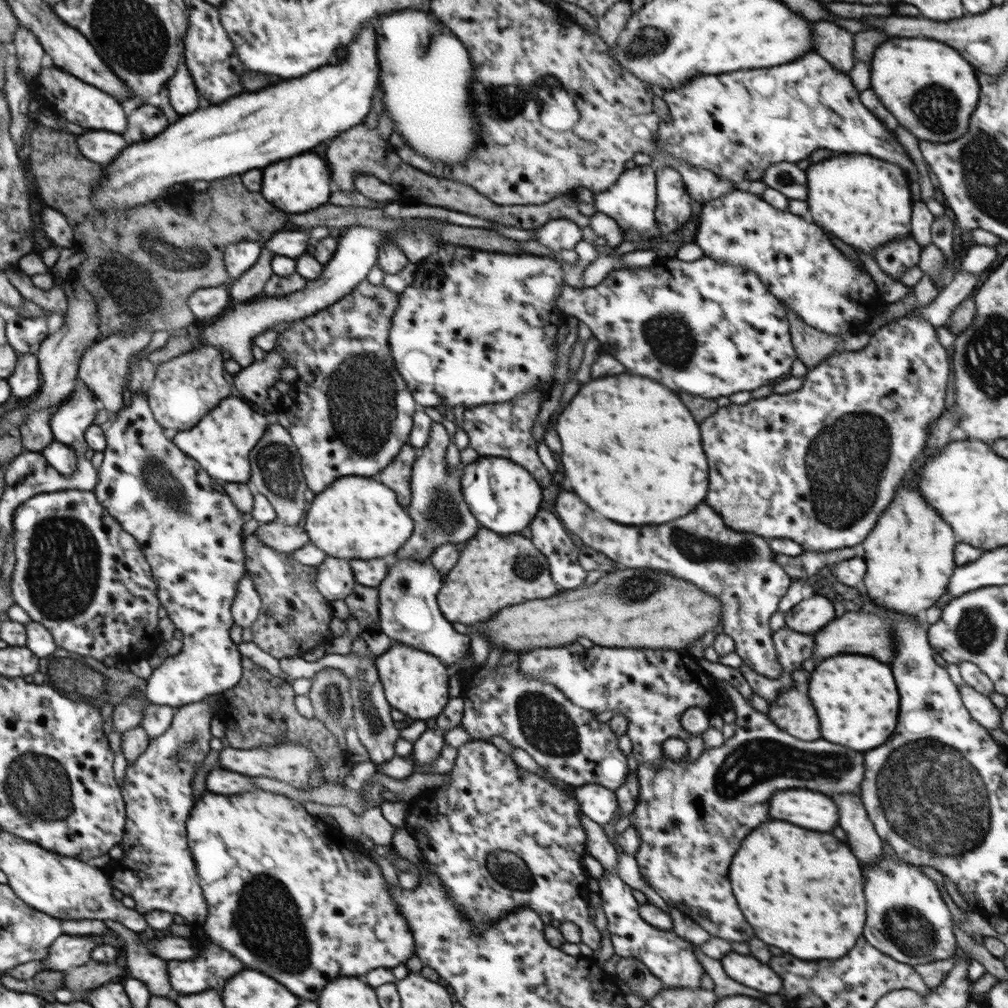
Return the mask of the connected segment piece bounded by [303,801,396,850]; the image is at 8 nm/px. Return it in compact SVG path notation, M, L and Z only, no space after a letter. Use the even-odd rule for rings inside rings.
M306 802L303 807L312 816L335 819L345 835L357 840L360 836L368 836L379 850L390 846L396 827L388 823L380 808L367 808L362 815L354 815L347 806L328 806L318 802Z

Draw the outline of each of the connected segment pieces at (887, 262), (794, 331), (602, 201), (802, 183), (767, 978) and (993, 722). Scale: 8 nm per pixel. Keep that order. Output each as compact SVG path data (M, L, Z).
M911 234L882 243L873 256L884 273L898 277L901 272L919 264L922 248Z
M786 307L786 318L798 360L806 367L818 366L841 346L842 337L826 335L807 325L790 307Z
M636 166L625 170L610 188L594 194L596 211L618 224L621 231L634 230L638 235L659 238L659 226L655 222L657 208L657 180L654 166Z
M777 162L771 164L763 174L763 180L768 187L784 194L792 200L808 200L806 188L806 170L800 169L793 162Z
M731 951L721 958L721 963L724 972L732 980L736 980L748 988L754 988L754 990L760 990L766 994L774 994L782 988L782 980L778 978L778 974L774 974L766 964L758 962L752 956L742 956L742 954Z
M965 684L958 686L957 690L969 715L985 730L1002 728L1002 711L994 706L989 696L984 696Z

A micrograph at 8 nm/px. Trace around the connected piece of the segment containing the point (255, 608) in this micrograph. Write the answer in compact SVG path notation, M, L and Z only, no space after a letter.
M246 574L241 582L238 582L237 598L234 598L233 615L234 622L242 628L251 627L258 618L262 606L261 598L256 592L254 580L250 574Z

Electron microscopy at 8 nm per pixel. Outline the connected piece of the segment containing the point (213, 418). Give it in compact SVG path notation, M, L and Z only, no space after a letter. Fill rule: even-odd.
M233 395L226 397L208 416L200 420L200 424L196 424L196 428L186 432L177 431L172 435L173 442L178 442L178 446L190 454L190 458L198 458L198 462L210 470L210 478L216 478L218 482L249 483L252 471L250 451L258 444L269 424L279 423L276 410L265 414L256 408L252 418L252 408L244 400Z

